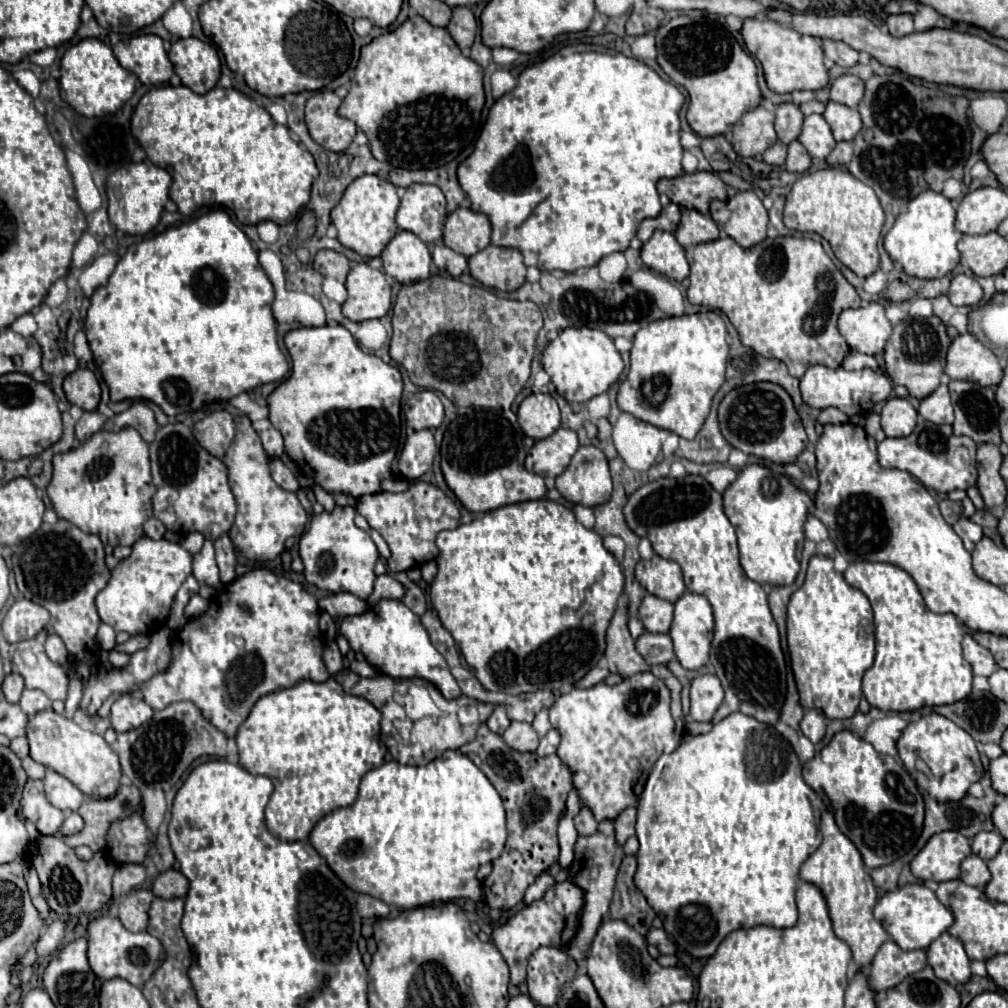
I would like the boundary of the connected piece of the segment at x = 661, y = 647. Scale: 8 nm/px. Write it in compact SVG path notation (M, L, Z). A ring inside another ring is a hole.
M644 632L636 640L636 648L648 660L648 664L668 664L674 658L672 638L668 634Z

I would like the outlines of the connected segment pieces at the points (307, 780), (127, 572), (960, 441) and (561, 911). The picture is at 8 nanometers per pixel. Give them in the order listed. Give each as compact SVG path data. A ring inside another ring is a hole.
M334 678L320 684L302 680L292 688L262 696L246 722L238 728L236 744L240 766L250 774L264 774L274 782L274 792L266 806L266 826L270 834L288 842L306 840L320 818L336 808L350 806L358 796L362 776L378 768L386 754L386 746L380 738L380 712L366 698L346 694Z
M142 536L134 546L132 554L124 558L114 570L106 588L96 596L96 608L104 624L110 624L116 632L146 634L156 632L164 626L170 612L172 600L180 584L192 572L192 554L180 544L168 540L152 540Z
M920 420L910 436L884 438L878 442L878 456L884 468L906 470L916 476L928 490L952 492L968 490L976 484L976 444L966 436L954 436L952 426L938 426L928 420Z
M560 882L550 886L544 896L540 900L534 900L532 906L526 906L522 912L514 914L508 924L494 928L492 938L496 948L500 950L500 954L506 958L508 966L510 966L510 982L512 984L520 984L524 982L524 964L528 962L530 954L534 950L538 950L540 946L554 946L554 948L566 948L576 932L576 922L580 916L580 908L584 904L582 892L580 888L576 888L572 882ZM568 924L568 936L562 936L564 928Z

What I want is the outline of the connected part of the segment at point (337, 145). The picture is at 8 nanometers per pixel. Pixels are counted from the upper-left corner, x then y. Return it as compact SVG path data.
M320 90L306 102L308 132L330 152L344 152L356 134L356 124L338 116L340 102L332 90Z

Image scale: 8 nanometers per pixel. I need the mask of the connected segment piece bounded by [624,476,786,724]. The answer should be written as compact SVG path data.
M686 476L684 480L660 478L656 482L644 484L628 498L628 504L624 506L624 516L628 526L638 536L650 538L652 548L658 556L680 564L684 572L686 588L694 594L706 596L708 602L712 604L716 628L710 650L710 662L724 688L724 702L718 708L712 722L716 724L732 712L744 712L760 722L776 724L786 696L786 660L780 648L780 634L770 614L764 588L758 582L750 580L738 562L736 534L734 534L734 526L724 514L722 494L718 494L702 476Z

